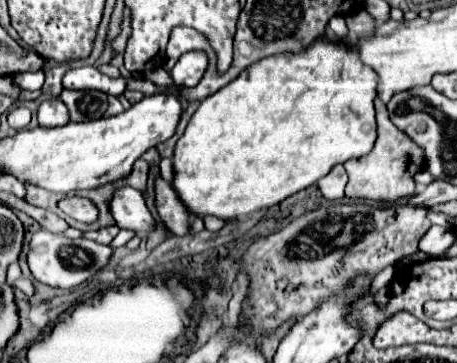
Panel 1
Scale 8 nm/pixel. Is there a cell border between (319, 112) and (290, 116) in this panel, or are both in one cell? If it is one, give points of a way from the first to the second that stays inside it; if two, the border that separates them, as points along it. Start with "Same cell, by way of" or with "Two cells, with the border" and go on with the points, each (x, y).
Same cell, by way of (305, 116)

